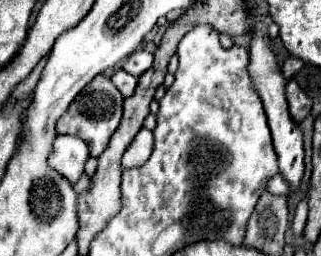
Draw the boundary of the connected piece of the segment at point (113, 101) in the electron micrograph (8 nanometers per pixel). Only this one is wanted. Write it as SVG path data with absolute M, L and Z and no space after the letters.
M99 74L99 78L95 78L81 92L81 96L75 102L71 102L71 106L67 108L67 114L63 114L63 118L59 118L57 132L59 134L73 134L73 136L83 138L89 146L91 156L97 158L97 156L101 156L101 152L109 144L109 138L113 136L113 132L117 130L121 114L123 114L123 94L115 88L115 84L111 82L109 76Z

